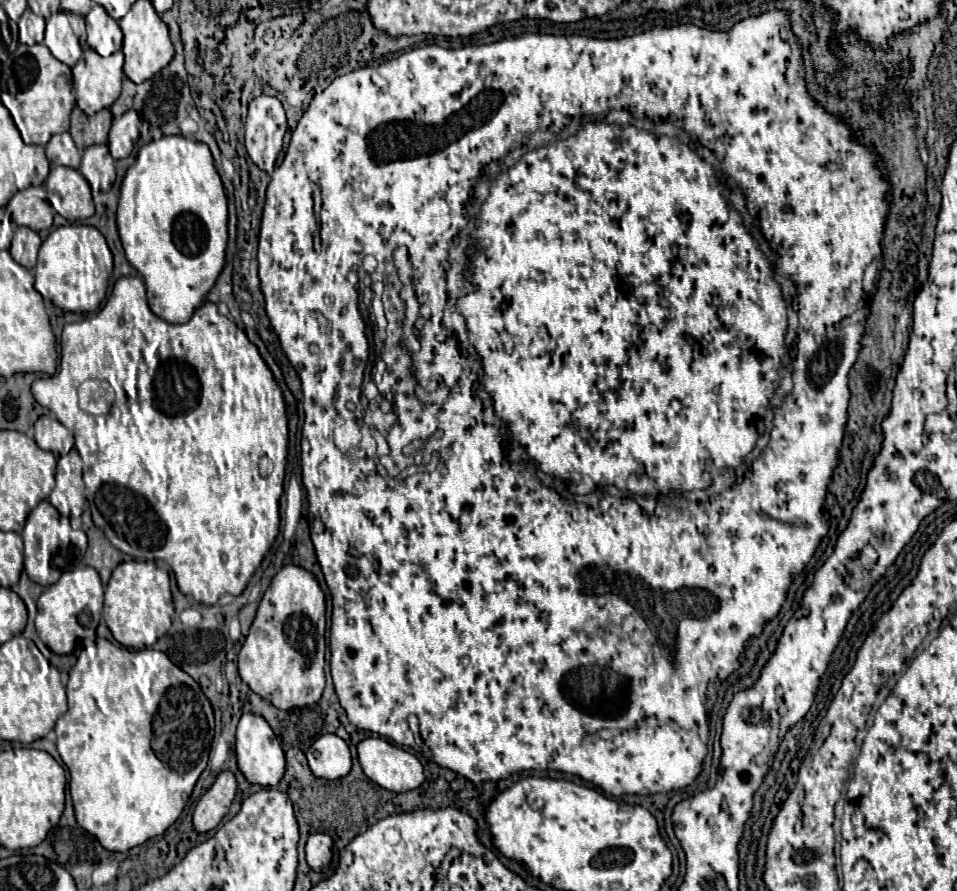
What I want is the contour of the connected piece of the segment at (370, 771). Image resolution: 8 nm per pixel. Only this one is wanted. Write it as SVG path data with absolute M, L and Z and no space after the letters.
M368 737L360 741L358 761L364 775L388 791L404 793L424 783L422 763L412 753L382 737Z

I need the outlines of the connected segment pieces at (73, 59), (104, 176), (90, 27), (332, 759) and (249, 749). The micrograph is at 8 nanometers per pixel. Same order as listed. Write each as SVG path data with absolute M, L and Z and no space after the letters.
M58 11L56 15L52 15L46 21L46 37L44 37L44 45L50 49L50 53L66 63L68 67L74 67L78 63L78 59L82 57L82 49L78 43L78 37L74 35L68 15L64 11Z
M106 145L88 147L82 155L80 173L86 177L86 181L94 191L100 191L102 183L112 185L116 175L114 175L114 161L110 157L108 147Z
M94 5L86 15L86 31L88 45L102 57L110 57L122 47L122 29L100 5Z
M322 735L306 753L308 765L318 779L340 779L350 773L352 757L348 745L338 735Z
M244 713L238 723L236 731L236 757L238 757L238 769L244 773L248 783L262 785L262 787L276 787L284 775L284 751L270 729L270 725L254 713Z

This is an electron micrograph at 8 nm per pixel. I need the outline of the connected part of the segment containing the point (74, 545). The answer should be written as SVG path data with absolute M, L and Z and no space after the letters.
M42 501L30 515L22 531L24 571L38 585L52 585L60 579L62 571L82 565L86 551L86 533L82 529L72 529L70 520L62 517L48 501Z

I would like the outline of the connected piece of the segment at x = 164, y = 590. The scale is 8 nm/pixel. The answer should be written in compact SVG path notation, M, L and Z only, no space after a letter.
M124 561L114 571L106 585L102 617L114 639L128 649L152 647L168 629L174 603L170 595L168 571L154 561Z

